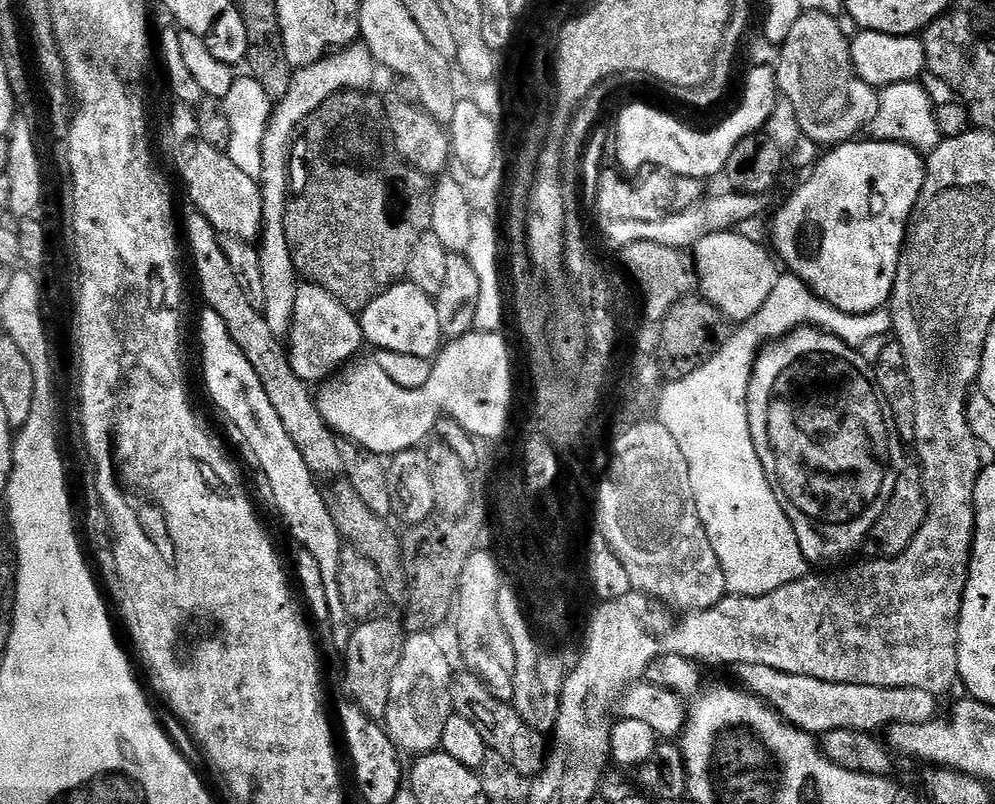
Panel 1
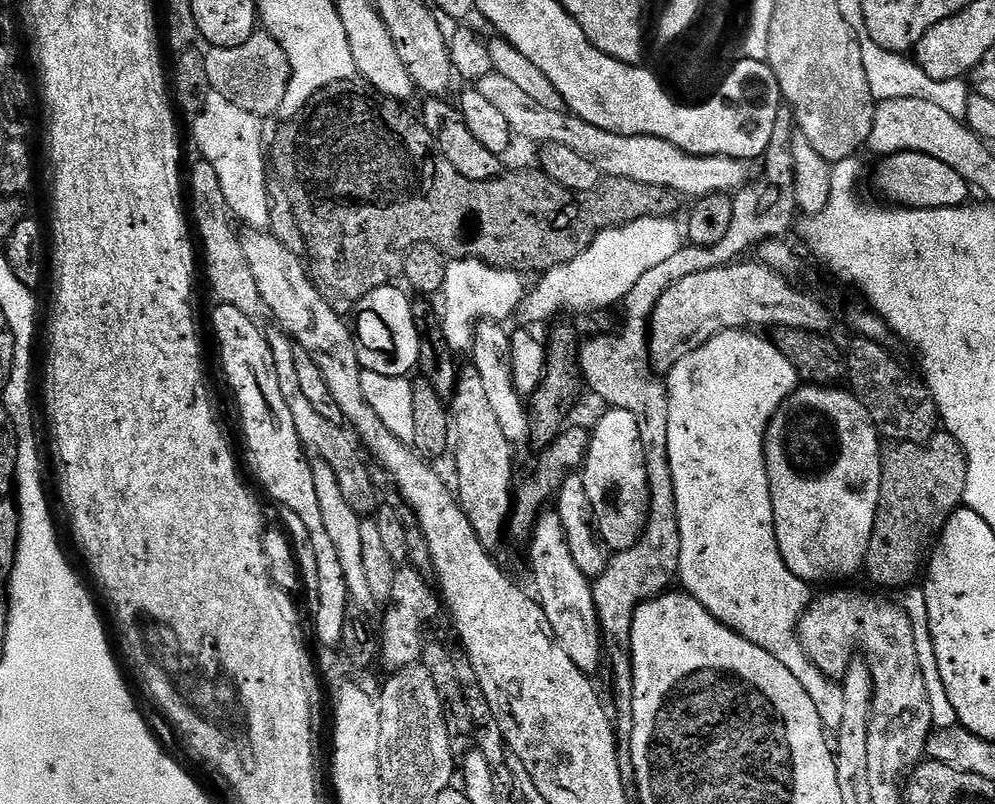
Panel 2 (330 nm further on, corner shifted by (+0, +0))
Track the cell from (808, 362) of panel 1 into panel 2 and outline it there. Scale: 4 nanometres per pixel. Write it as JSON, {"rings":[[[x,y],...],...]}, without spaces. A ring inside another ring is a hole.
{"rings":[[[840,386],[797,387],[774,414],[764,435],[778,550],[792,573],[812,586],[823,580],[844,580],[863,569],[880,509],[884,477],[882,437],[866,406],[851,391],[842,389]]]}

